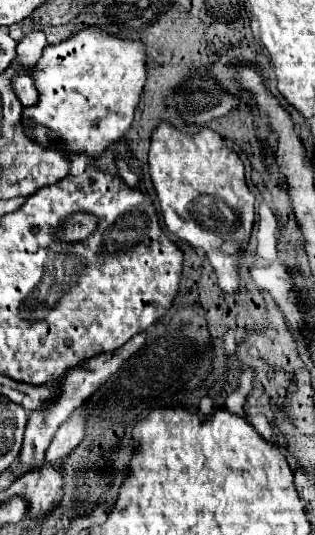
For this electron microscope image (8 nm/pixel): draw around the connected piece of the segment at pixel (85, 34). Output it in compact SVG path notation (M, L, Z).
M93 27L83 29L71 39L47 47L37 61L33 81L39 91L39 105L23 109L21 129L31 137L37 125L47 127L59 135L51 147L63 149L67 155L83 153L99 159L131 127L145 75L145 45L141 41L111 37Z

